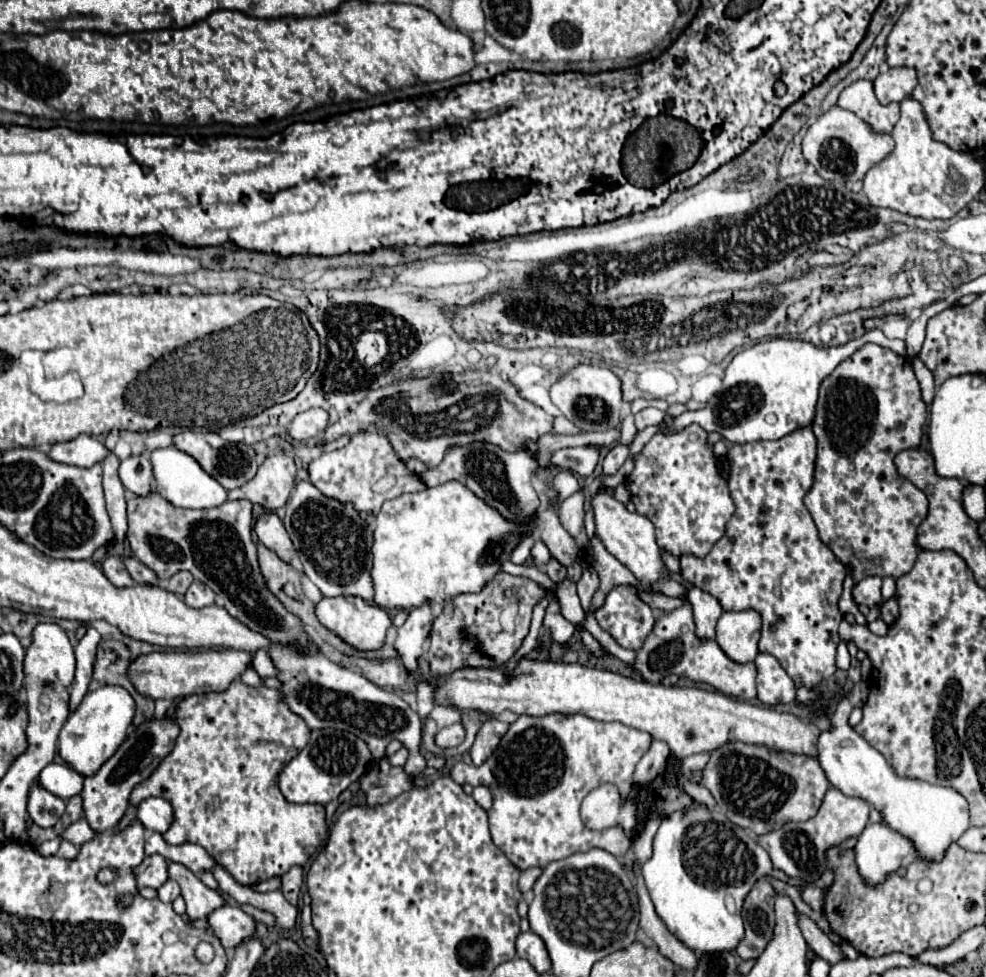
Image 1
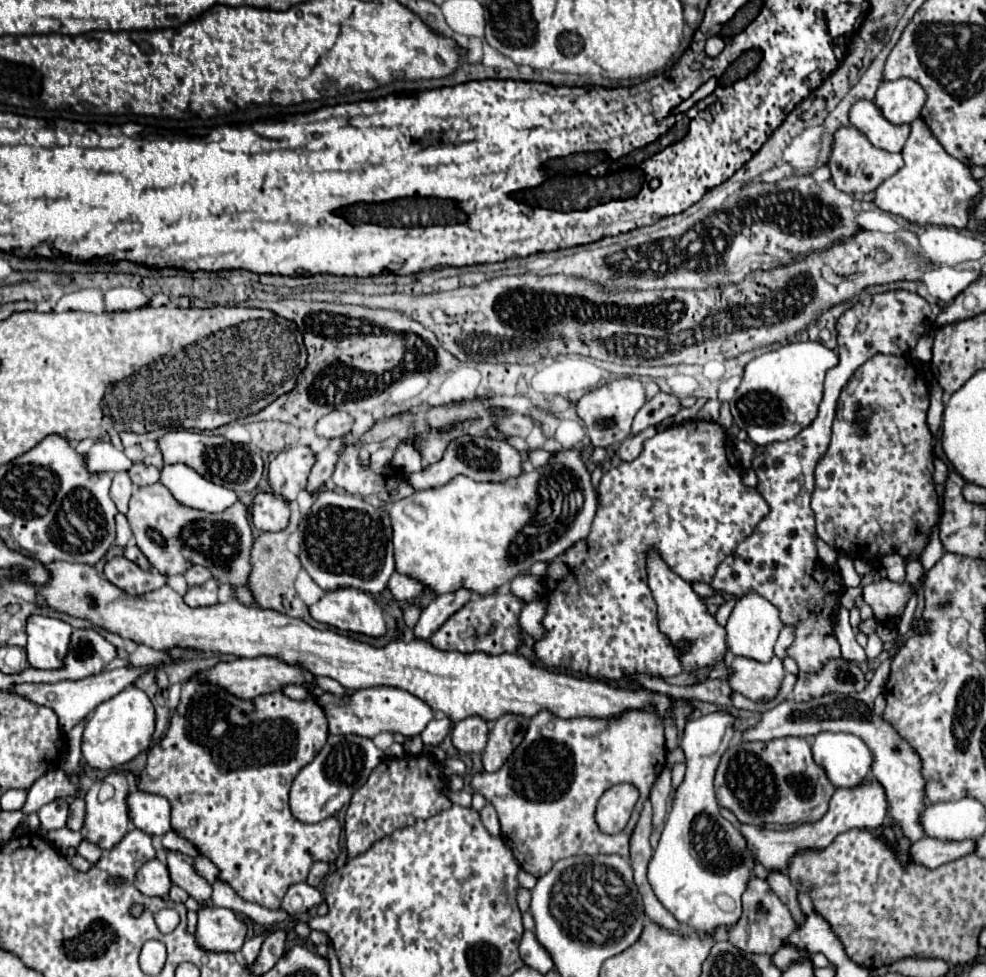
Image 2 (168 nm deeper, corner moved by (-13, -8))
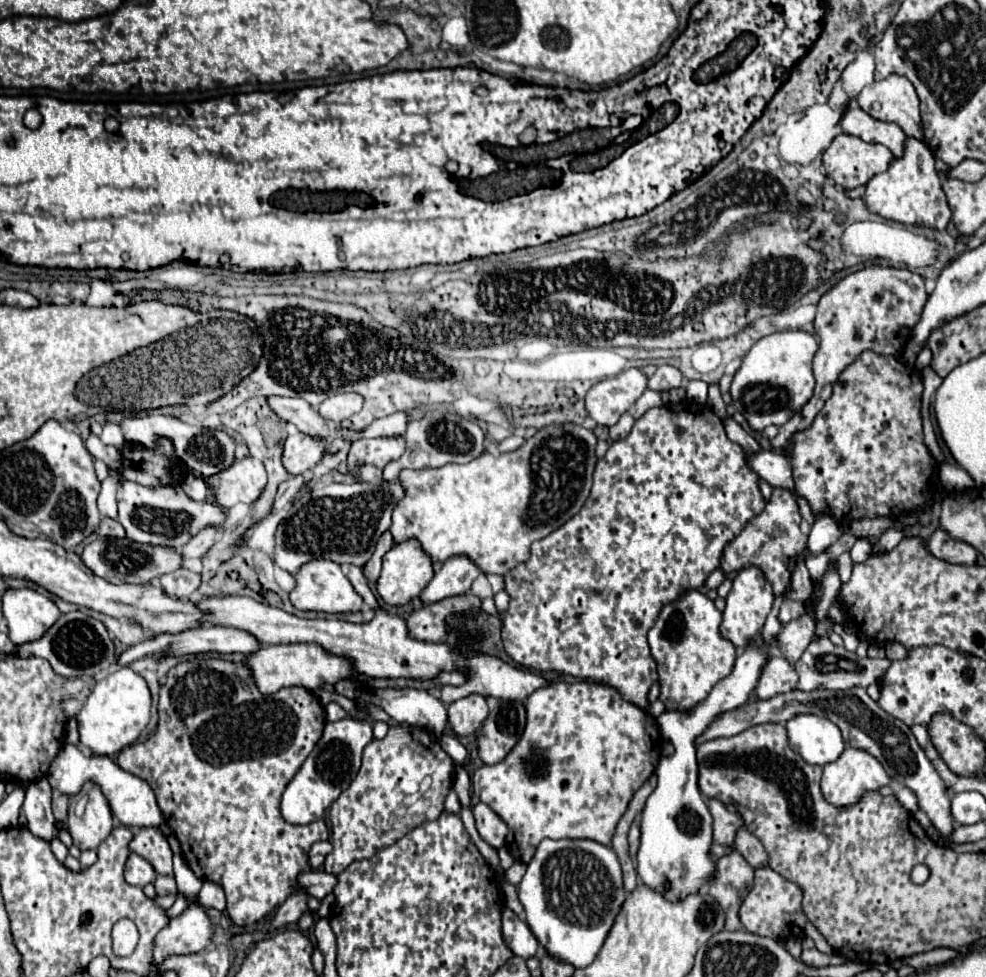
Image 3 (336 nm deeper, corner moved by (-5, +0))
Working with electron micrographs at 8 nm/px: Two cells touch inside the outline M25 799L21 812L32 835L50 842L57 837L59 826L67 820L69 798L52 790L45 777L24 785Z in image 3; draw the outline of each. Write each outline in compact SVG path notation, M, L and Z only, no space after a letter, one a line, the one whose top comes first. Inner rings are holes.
M45 777L24 785L25 799L21 812L27 819L27 828L32 835L50 842L57 837L59 826L52 814L54 790Z
M54 791L51 808L58 826L64 825L69 809L69 798L67 795Z

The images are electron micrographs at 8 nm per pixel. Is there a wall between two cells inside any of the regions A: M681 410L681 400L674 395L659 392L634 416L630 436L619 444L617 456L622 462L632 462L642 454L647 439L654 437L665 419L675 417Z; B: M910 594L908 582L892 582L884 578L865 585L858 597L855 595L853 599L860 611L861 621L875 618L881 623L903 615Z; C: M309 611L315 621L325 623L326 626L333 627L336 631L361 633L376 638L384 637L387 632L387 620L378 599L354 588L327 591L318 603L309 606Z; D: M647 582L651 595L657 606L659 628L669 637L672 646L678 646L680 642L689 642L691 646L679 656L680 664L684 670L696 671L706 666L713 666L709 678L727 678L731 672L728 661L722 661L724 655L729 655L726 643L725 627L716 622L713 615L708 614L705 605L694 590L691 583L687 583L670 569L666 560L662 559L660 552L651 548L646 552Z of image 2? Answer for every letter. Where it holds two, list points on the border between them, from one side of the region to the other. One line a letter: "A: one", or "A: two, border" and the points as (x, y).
A: two, border (656, 428), (650, 426), (630, 436)
B: two, border (861, 593), (862, 600), (871, 608), (874, 617)
C: one
D: one

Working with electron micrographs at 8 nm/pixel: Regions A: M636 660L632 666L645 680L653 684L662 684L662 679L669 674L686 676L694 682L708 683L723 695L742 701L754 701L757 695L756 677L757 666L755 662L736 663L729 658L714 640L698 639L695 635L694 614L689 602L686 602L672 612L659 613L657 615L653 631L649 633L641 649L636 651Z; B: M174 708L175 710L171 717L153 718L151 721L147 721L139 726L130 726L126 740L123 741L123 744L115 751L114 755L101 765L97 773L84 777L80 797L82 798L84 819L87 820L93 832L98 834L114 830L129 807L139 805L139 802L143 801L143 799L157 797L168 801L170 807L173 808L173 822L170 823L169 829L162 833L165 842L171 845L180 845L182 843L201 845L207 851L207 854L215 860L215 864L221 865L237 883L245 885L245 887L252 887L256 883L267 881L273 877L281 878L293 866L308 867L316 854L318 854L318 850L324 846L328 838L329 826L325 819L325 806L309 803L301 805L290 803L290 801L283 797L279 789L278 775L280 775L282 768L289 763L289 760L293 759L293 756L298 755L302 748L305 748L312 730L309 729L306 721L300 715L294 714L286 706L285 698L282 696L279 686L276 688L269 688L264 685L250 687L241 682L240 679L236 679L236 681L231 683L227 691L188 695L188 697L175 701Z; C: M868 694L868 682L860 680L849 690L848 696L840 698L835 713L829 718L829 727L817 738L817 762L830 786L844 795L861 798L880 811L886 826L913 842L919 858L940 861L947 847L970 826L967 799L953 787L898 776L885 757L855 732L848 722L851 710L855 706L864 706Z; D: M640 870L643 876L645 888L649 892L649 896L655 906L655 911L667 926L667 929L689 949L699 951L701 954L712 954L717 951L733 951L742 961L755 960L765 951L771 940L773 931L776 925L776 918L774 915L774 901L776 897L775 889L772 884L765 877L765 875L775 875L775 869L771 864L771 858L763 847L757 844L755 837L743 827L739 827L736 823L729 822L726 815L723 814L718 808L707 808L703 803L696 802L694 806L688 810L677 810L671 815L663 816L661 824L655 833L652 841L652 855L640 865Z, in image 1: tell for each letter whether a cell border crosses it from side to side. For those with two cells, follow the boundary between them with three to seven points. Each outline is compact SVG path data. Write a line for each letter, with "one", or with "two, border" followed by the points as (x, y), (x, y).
A: one
B: two, border (172, 716), (178, 726), (173, 746), (156, 768), (129, 793), (128, 801), (131, 805)
C: one
D: two, border (765, 878), (761, 877), (744, 896), (740, 908), (743, 937), (737, 943), (734, 951)

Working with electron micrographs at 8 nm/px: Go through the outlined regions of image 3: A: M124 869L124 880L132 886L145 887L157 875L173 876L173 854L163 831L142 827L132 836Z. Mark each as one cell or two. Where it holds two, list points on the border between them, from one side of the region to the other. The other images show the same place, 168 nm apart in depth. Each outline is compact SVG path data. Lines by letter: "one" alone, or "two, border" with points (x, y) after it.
A: two, border (131, 852), (139, 854), (157, 874)

